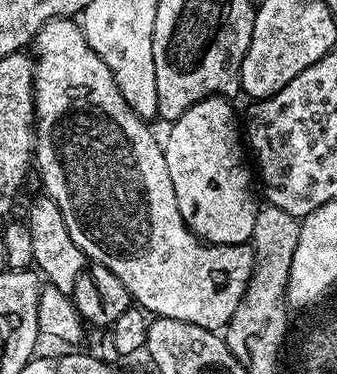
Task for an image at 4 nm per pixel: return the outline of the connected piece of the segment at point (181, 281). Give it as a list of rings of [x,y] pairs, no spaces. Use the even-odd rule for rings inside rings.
[[[74,18],[51,19],[36,33],[33,40],[35,64],[35,154],[34,166],[39,167],[39,179],[43,182],[42,190],[53,201],[57,201],[57,209],[61,209],[61,217],[65,217],[65,229],[69,229],[69,237],[77,241],[91,263],[100,263],[109,269],[109,273],[117,273],[129,289],[132,300],[144,311],[155,317],[173,317],[177,321],[189,321],[193,325],[201,325],[205,329],[218,332],[226,328],[227,322],[233,317],[237,305],[243,300],[251,274],[255,268],[255,253],[247,243],[205,243],[199,236],[192,233],[187,222],[181,217],[181,209],[177,209],[177,193],[173,193],[173,177],[169,177],[169,165],[165,165],[163,147],[155,140],[150,131],[148,120],[142,119],[121,97],[121,89],[117,89],[117,81],[113,81],[113,73],[109,73],[109,65],[93,53],[89,41],[85,41],[82,26]]]

